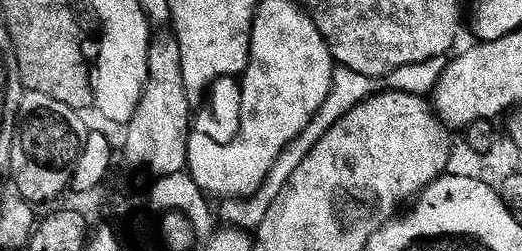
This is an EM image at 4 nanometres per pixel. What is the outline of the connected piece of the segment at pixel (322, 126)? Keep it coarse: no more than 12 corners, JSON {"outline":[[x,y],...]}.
{"outline":[[336,66],[308,125],[252,195],[220,198],[222,226],[255,229],[311,146],[374,94],[374,76]]}

